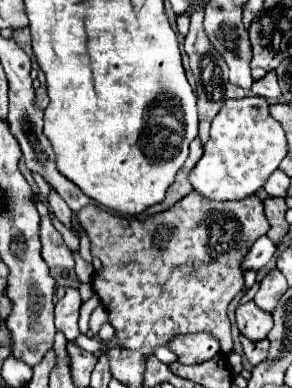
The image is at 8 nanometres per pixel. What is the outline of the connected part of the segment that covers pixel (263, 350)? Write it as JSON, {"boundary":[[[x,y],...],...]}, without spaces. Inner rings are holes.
{"boundary":[[[240,335],[240,341],[242,341],[242,347],[244,347],[244,355],[252,365],[258,365],[262,359],[266,359],[266,353],[268,353],[268,347],[270,347],[268,339],[252,343],[250,339],[244,339],[244,335]]]}

